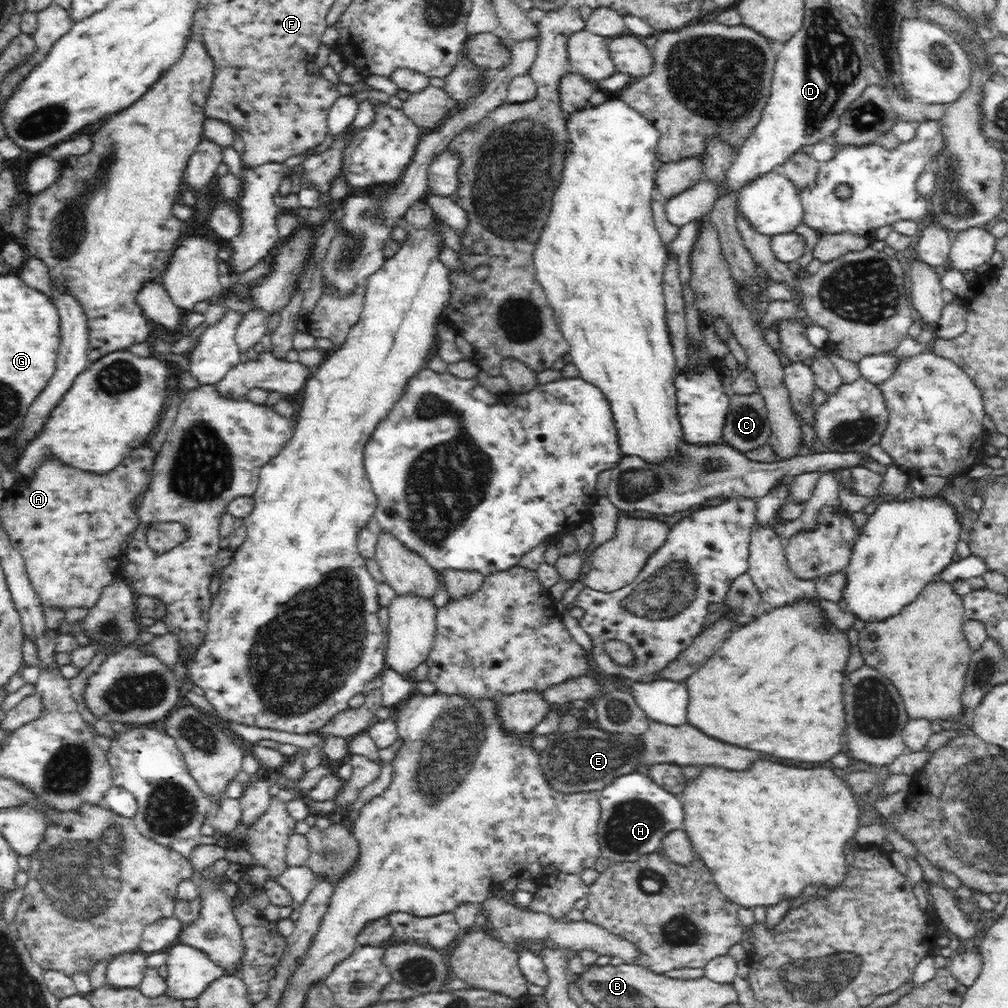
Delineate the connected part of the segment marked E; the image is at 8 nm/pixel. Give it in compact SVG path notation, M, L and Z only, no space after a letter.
M651 720L648 730L638 738L634 734L607 732L594 724L583 721L580 728L576 731L559 731L549 736L548 746L545 750L540 751L539 754L539 763L546 783L548 783L552 791L561 792L562 794L600 791L607 785L610 785L616 777L639 773L660 763L674 764L680 768L687 766L710 766L738 771L749 768L754 759L760 758L758 756L760 753L721 742L712 736L707 736L698 727L692 726L689 723L682 724L681 726L671 726L656 720Z

